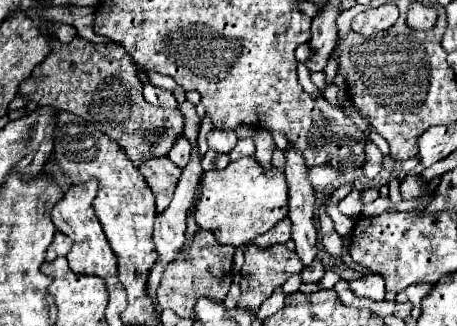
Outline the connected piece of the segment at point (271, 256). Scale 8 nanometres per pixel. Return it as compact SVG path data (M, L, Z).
M250 244L246 250L244 250L244 266L240 270L242 274L242 294L240 294L240 300L238 304L244 306L244 308L250 308L250 310L258 310L260 304L272 294L272 290L276 286L282 286L292 274L298 274L302 272L302 262L298 258L296 252L290 252L284 244L276 244L276 246L268 246L268 248L258 248L254 244Z

